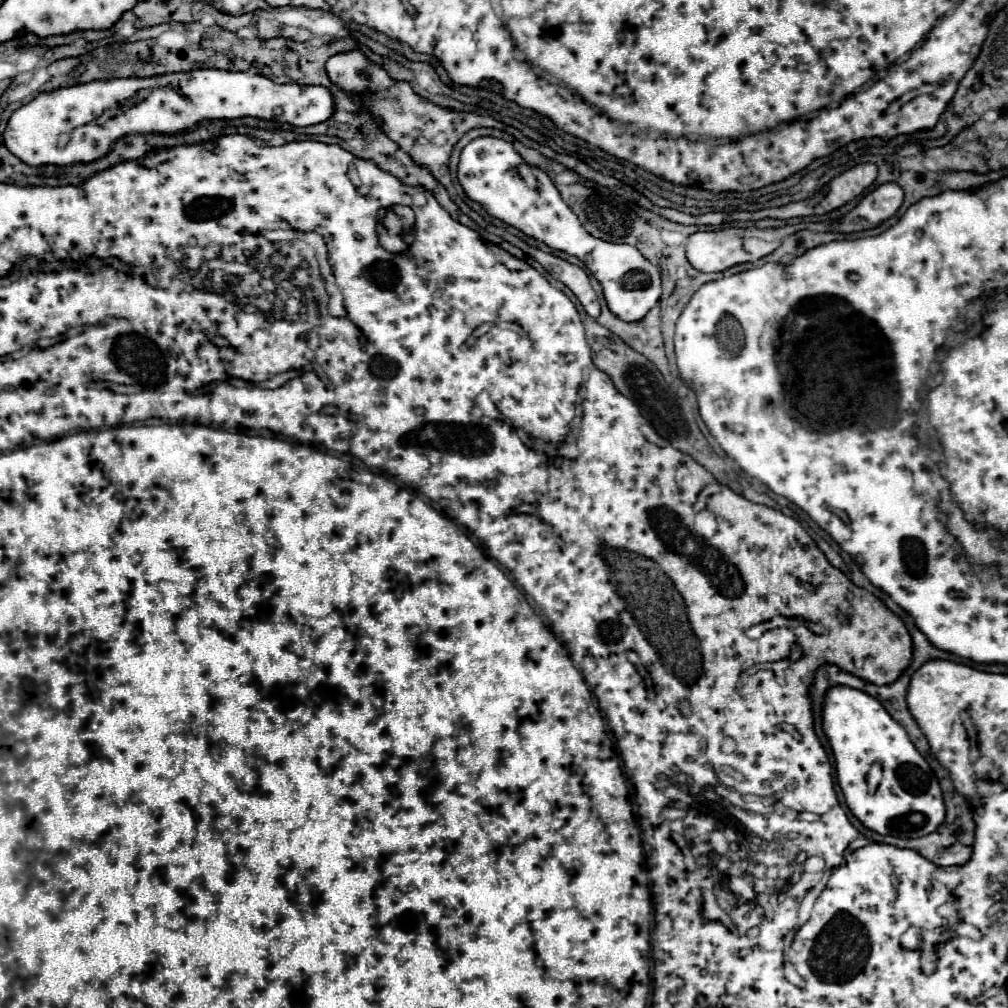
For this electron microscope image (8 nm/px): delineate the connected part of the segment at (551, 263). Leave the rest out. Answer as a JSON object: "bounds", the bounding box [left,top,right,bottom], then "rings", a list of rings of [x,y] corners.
{"bounds":[529,248,601,318],"rings":[[[529,248],[529,254],[547,270],[547,274],[551,274],[555,280],[563,282],[577,296],[577,300],[581,302],[581,306],[585,308],[585,312],[589,316],[593,316],[593,318],[599,316],[601,308],[597,302],[597,294],[591,288],[589,276],[579,266],[573,266],[573,264],[569,264],[569,262],[565,262],[553,254],[541,252],[537,248]]]}

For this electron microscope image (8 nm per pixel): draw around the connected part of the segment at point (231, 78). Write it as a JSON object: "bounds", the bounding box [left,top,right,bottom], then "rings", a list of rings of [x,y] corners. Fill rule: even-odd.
{"bounds":[5,70,333,166],"rings":[[[193,70],[193,72],[181,72],[181,74],[167,74],[167,76],[155,76],[155,78],[115,78],[115,80],[93,80],[87,84],[77,84],[69,88],[59,88],[49,94],[39,94],[29,104],[15,110],[9,118],[7,130],[5,130],[5,146],[17,154],[25,164],[39,166],[53,164],[55,166],[71,166],[77,162],[93,162],[109,152],[109,146],[117,142],[117,138],[125,134],[135,132],[189,132],[193,130],[201,120],[229,120],[229,118],[243,118],[243,116],[255,116],[263,120],[277,120],[287,122],[291,126],[310,126],[319,122],[325,122],[333,114],[333,100],[327,88],[323,86],[301,86],[301,84],[277,84],[261,74],[253,72],[227,72],[227,70]],[[175,84],[177,90],[169,90],[167,86]],[[139,90],[149,90],[145,98],[135,104],[133,108],[127,108],[123,114],[107,120],[105,124],[95,124],[99,116],[107,110],[117,110],[119,106],[125,106]]]}

